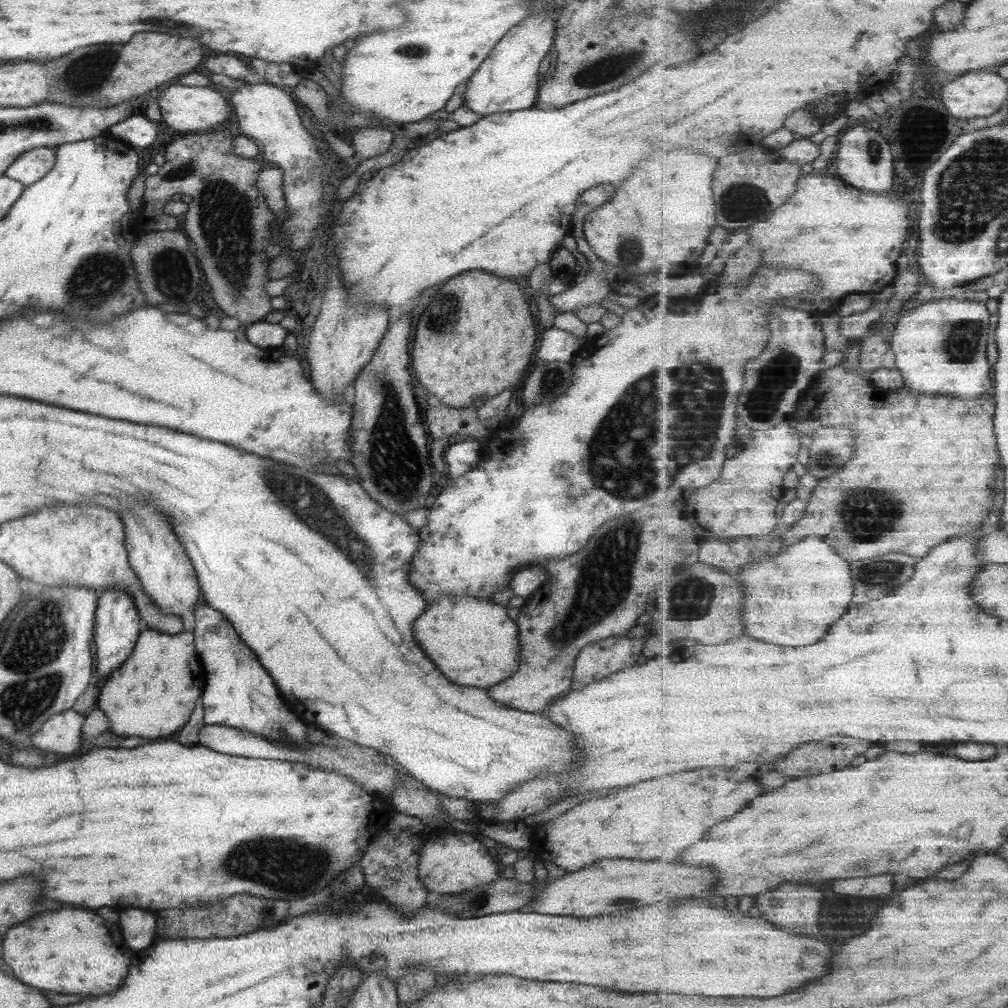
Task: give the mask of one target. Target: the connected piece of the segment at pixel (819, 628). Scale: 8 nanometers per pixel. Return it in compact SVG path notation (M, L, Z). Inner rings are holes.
M817 536L789 546L775 558L746 564L740 572L747 590L745 632L763 642L781 646L809 646L821 642L829 628L847 612L853 600L853 578L845 558Z

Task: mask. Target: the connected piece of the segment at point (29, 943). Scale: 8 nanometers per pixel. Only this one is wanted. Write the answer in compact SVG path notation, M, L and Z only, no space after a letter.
M71 906L55 910L55 912L51 910L37 912L31 920L13 926L5 934L5 940L3 940L3 962L13 970L15 978L25 986L51 990L57 994L105 996L109 992L115 992L123 984L129 964L133 962L133 956L135 956L135 951L128 948L115 923L103 921L93 912L77 910Z

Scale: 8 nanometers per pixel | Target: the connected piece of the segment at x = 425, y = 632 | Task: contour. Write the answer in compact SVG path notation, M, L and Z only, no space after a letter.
M443 596L417 618L413 636L429 660L441 670L445 678L449 678L449 682L459 686L491 688L520 668L517 662L517 652L520 651L518 628L506 611L507 608L489 604L485 600Z

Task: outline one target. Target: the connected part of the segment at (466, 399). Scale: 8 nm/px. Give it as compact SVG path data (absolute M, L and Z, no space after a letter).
M467 270L459 276L453 276L451 280L447 279L421 312L413 336L411 366L426 392L435 394L445 406L461 408L469 406L473 398L485 400L503 388L515 386L529 362L533 344L533 318L521 288L503 278L495 278L489 272Z

